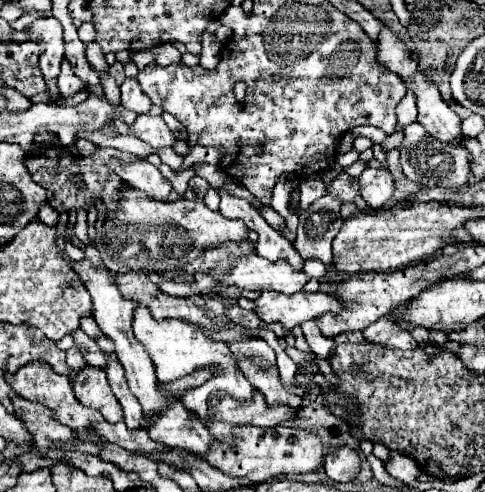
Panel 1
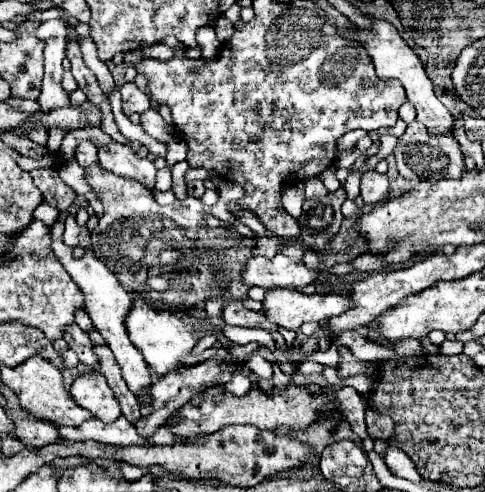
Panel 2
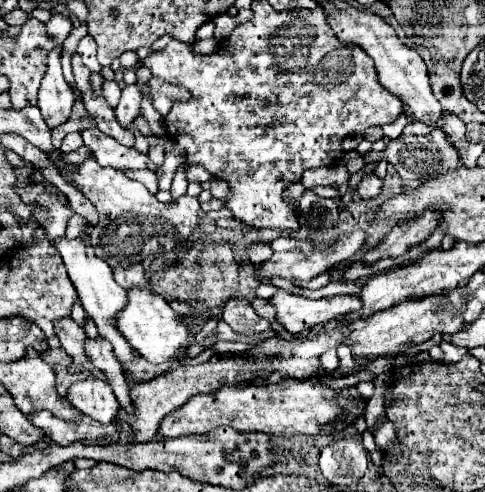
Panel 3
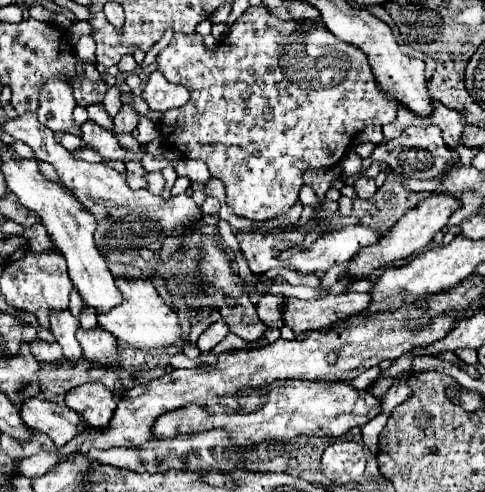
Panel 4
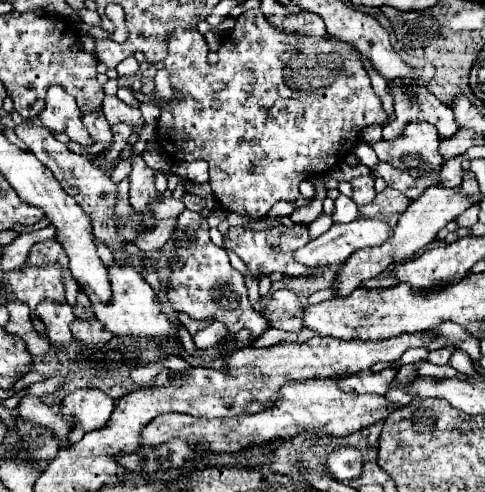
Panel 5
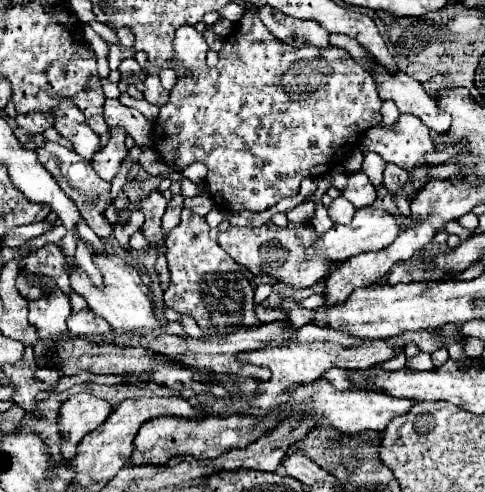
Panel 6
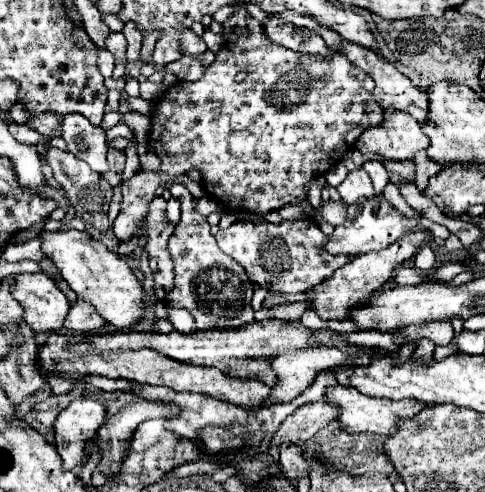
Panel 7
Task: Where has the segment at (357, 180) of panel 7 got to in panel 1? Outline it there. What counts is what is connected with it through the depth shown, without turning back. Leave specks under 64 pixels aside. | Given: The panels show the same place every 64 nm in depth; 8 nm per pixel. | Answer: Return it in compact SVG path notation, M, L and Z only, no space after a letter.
M366 166L366 170L360 174L360 196L370 208L384 206L392 192L394 192L394 180L388 170L376 170Z

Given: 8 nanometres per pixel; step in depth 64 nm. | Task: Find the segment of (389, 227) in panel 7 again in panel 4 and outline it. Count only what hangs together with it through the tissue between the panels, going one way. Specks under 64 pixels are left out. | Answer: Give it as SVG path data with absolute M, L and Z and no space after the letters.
M350 224L350 226L344 226L340 230L330 230L330 232L324 232L316 242L312 242L308 248L304 246L298 246L296 248L284 251L280 253L278 259L284 262L286 265L296 266L298 272L302 274L310 274L310 272L326 272L328 268L332 266L338 266L338 264L344 264L348 260L352 260L352 256L364 248L364 246L370 246L370 244L376 244L380 240L380 232L372 226L362 226L362 224Z

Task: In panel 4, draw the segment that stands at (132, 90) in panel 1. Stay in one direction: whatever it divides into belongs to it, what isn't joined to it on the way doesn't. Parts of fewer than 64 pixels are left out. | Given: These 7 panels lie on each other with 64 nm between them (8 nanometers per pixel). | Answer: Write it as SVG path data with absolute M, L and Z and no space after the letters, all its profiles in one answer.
M124 106L114 118L114 134L130 134L138 126L138 112L132 106Z

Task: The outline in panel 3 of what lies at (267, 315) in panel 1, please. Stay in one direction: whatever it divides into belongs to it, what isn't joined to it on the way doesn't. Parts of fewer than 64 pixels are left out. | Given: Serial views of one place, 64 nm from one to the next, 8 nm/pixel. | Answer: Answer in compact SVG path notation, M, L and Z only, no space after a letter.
M278 290L278 294L272 298L272 304L278 310L278 322L290 334L300 334L304 328L312 328L316 324L346 316L348 312L360 310L358 296L332 296L308 300L286 290Z

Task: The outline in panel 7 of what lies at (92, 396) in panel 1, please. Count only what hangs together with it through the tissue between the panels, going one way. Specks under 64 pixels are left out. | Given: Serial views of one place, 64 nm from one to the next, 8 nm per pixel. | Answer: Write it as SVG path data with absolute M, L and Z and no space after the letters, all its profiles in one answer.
M80 396L66 410L62 410L54 422L56 450L64 468L74 470L86 456L86 442L94 438L104 424L106 410L98 400Z

